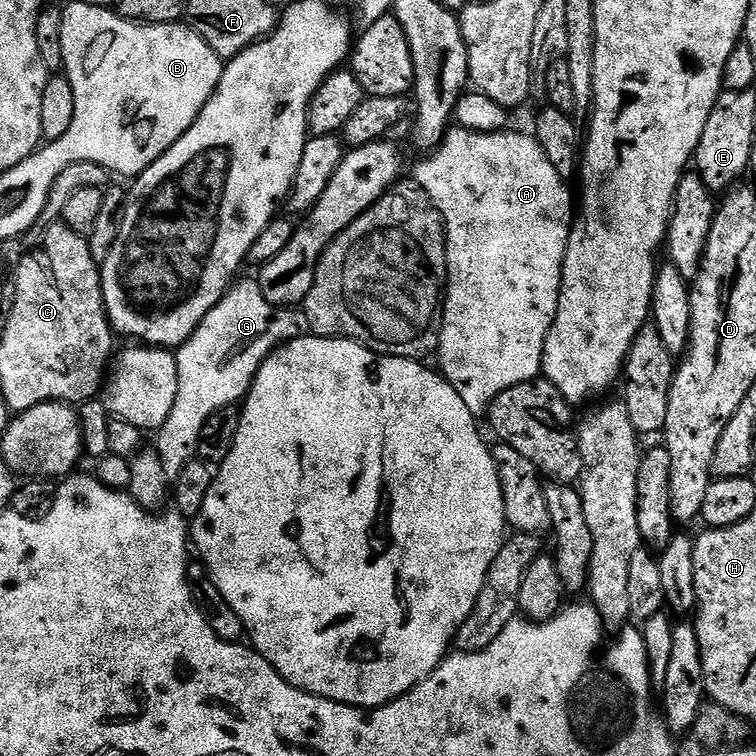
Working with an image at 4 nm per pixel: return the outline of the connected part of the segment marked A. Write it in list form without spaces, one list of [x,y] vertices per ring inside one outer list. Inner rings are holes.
[[[459,126],[449,127],[444,133],[444,141],[434,149],[425,160],[420,160],[413,170],[411,179],[434,202],[434,206],[444,219],[444,237],[446,238],[446,258],[448,259],[448,282],[444,294],[444,325],[440,327],[440,356],[439,371],[444,379],[458,390],[462,402],[472,411],[473,416],[480,418],[487,413],[488,407],[502,394],[502,390],[510,390],[510,386],[518,386],[527,380],[537,379],[541,375],[544,363],[544,347],[546,346],[546,334],[550,334],[550,326],[556,317],[558,310],[558,298],[560,297],[560,283],[562,282],[562,270],[564,259],[568,249],[568,239],[572,233],[574,223],[574,192],[568,189],[569,185],[554,170],[550,158],[546,158],[546,150],[536,140],[535,135],[524,132],[475,132],[474,130]]]

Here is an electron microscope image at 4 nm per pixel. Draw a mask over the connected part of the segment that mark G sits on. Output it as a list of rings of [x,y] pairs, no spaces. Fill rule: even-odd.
[[[255,279],[233,283],[228,293],[206,314],[192,337],[181,344],[176,352],[178,362],[178,398],[174,402],[174,410],[170,410],[170,418],[158,430],[160,444],[158,451],[168,466],[169,477],[175,478],[182,470],[185,462],[196,456],[198,438],[202,434],[202,426],[206,426],[206,418],[223,408],[239,405],[252,388],[254,378],[267,356],[275,352],[281,344],[289,340],[299,340],[309,335],[308,319],[299,307],[277,308],[262,294],[259,283]]]

